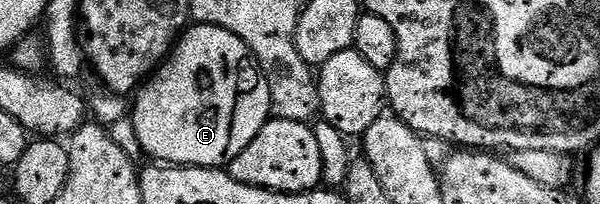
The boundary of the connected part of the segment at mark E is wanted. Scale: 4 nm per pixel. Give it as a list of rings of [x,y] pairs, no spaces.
[[[206,23],[190,26],[178,38],[173,50],[148,76],[135,98],[131,103],[131,119],[133,115],[133,135],[138,145],[153,158],[150,160],[178,167],[224,168],[255,141],[273,109],[269,76],[253,56],[253,50],[235,33]]]

